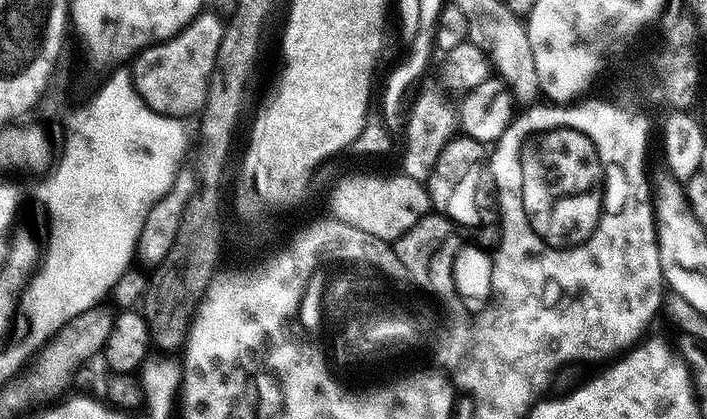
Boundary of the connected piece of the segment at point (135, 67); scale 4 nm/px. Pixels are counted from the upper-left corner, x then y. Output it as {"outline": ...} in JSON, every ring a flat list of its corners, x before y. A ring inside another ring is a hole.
{"outline":[[201,10,175,36,169,36,158,44,149,44,135,53,130,71,132,82,144,103,163,116,185,118,195,112,197,115,210,91,208,78,213,77,216,69,225,27,225,21,215,11]]}

